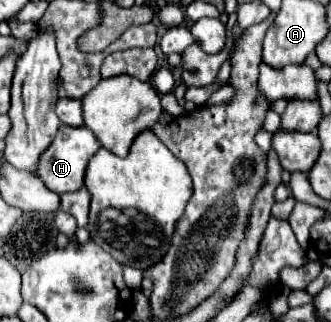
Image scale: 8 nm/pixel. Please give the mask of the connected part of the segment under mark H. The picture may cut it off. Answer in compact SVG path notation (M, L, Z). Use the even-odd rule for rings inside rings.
M61 125L53 143L49 149L43 151L43 157L39 157L39 169L35 171L37 177L55 193L63 195L69 191L77 191L83 187L83 177L85 177L85 167L91 155L101 147L97 137L91 133L87 127L69 127Z

